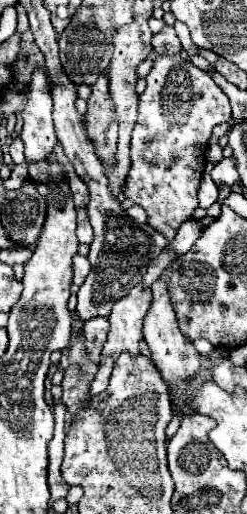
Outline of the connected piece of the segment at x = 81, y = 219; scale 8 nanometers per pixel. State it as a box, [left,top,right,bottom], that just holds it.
[77,209,93,243]

